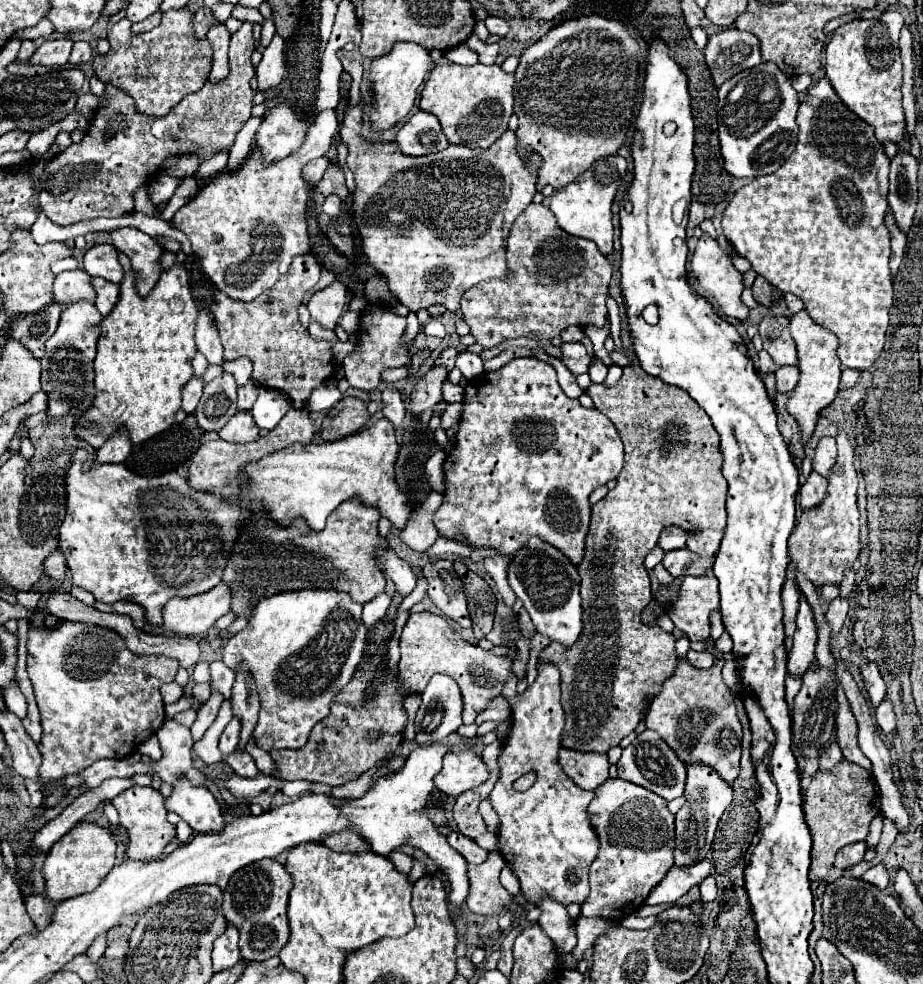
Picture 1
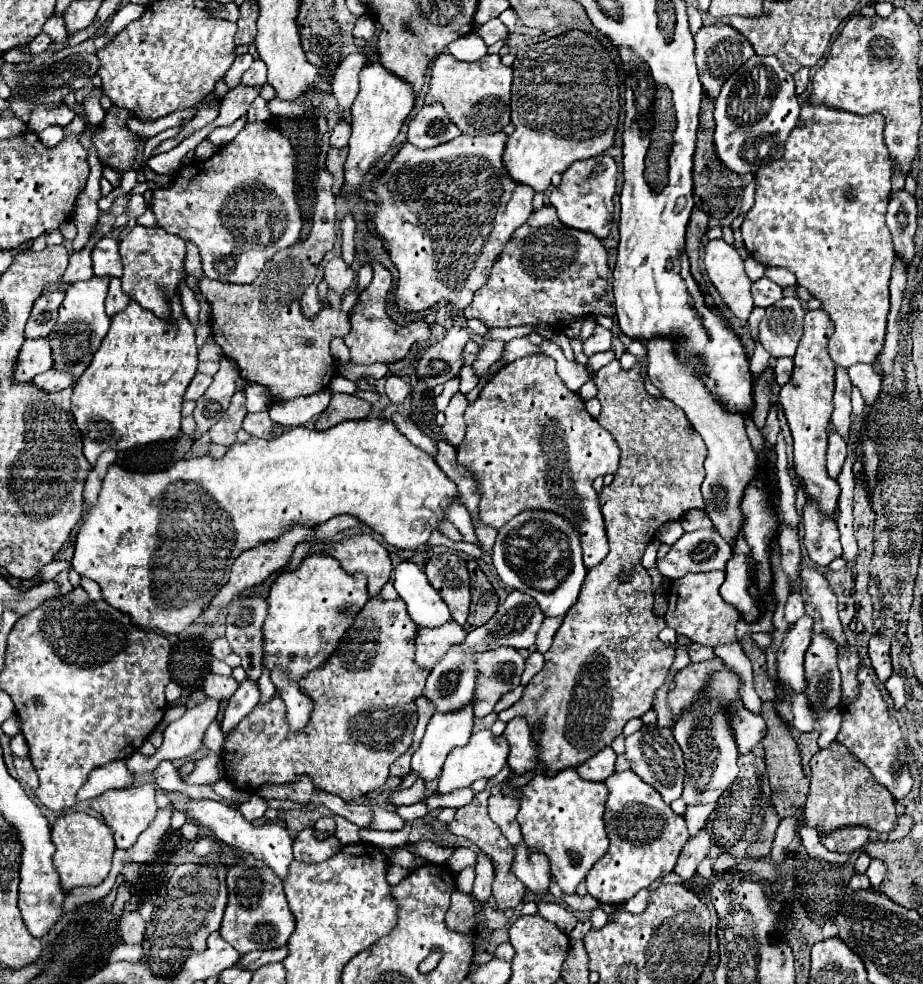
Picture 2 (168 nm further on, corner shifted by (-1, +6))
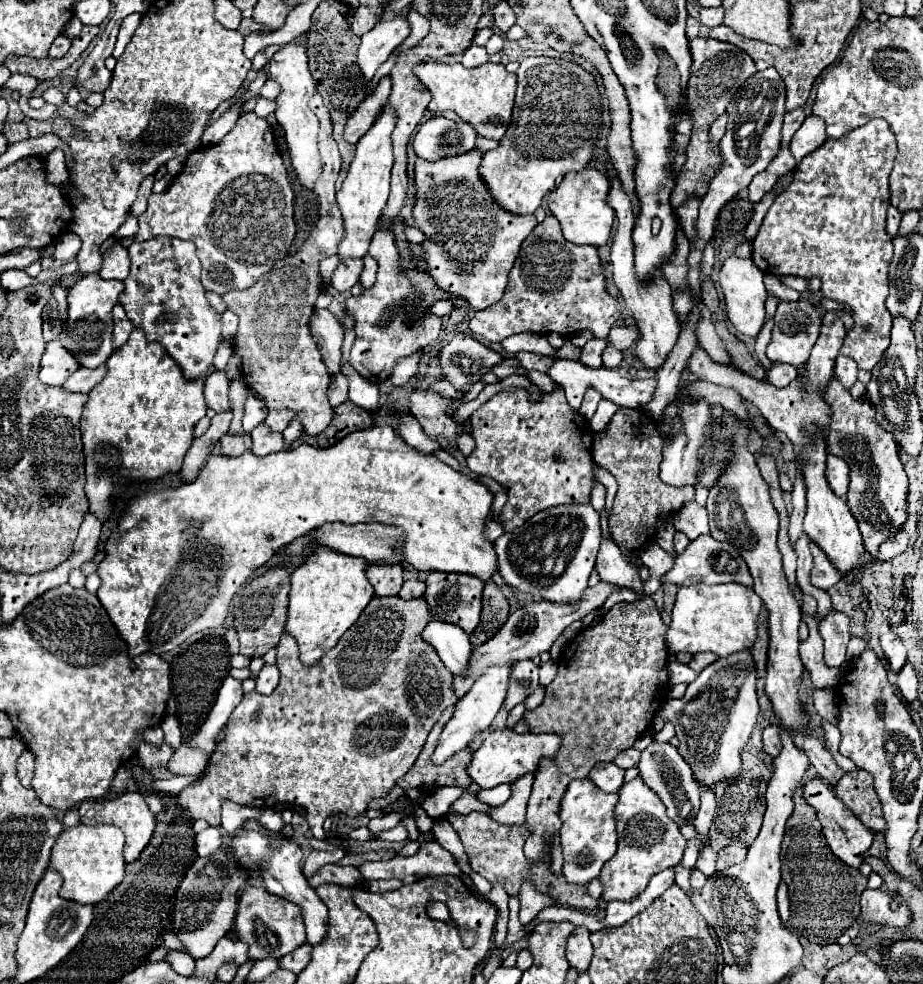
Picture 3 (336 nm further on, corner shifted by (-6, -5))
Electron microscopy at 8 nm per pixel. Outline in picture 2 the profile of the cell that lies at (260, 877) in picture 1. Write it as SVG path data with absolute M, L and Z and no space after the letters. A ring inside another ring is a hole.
M252 858L240 860L228 868L226 886L228 904L220 928L220 934L226 942L230 942L240 954L248 954L252 950L272 950L288 942L290 934L294 932L294 916L288 908L282 880L266 864L260 864L260 860Z

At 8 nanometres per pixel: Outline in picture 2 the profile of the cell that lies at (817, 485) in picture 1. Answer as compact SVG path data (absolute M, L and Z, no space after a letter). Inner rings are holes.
M812 498L806 500L802 512L802 526L804 526L804 546L808 550L808 556L816 564L828 566L834 558L842 554L836 522L822 514L822 510L818 508L816 502L812 502Z

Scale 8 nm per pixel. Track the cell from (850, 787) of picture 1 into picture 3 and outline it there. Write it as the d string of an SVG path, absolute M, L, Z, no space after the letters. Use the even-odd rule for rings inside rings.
M865 769L843 775L833 791L851 811L859 811L857 817L865 827L871 831L885 831L881 801L875 793L873 777Z

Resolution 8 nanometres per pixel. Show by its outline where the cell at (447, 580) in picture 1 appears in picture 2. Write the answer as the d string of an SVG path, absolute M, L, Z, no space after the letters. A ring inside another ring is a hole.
M440 552L430 556L424 572L434 590L448 604L452 618L460 626L464 626L470 606L470 582L466 562L454 552Z

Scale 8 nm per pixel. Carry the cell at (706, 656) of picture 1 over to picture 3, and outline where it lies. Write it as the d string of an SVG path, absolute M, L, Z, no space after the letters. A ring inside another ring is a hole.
M697 653L697 655L693 655L693 659L691 659L691 667L693 667L693 671L697 671L697 673L701 673L707 665L711 665L713 661L717 659L717 655L713 655L713 653Z

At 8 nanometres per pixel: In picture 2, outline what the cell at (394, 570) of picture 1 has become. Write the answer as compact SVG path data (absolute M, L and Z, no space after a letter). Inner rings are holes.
M410 562L394 568L394 588L406 602L416 626L440 626L450 620L450 610L430 586L426 574Z

